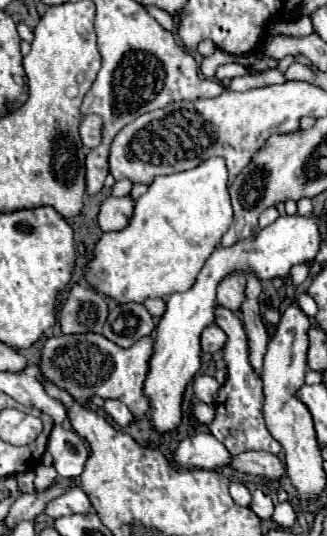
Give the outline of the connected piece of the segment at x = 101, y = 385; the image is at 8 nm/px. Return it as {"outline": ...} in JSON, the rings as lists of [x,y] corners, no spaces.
{"outline":[[[100,333],[58,335],[46,341],[40,369],[42,377],[48,377],[48,381],[60,385],[60,389],[66,389],[80,403],[90,401],[92,395],[100,395],[102,399],[118,399],[134,417],[142,417],[150,411],[150,399],[144,395],[144,379],[150,371],[152,353],[152,337],[142,337],[132,347],[122,349]]]}

